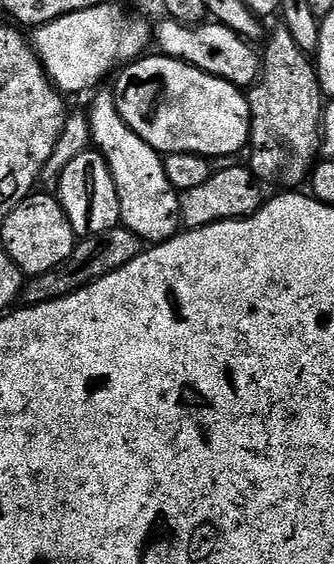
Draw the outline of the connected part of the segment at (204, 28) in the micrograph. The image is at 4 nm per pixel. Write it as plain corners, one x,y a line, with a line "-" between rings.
162,18
158,25
153,25
152,44
161,55
183,60
196,70
212,74
224,82
232,82
243,90
249,89
258,80
260,56
255,45
243,40
223,24
203,22
197,26
187,26
178,20

